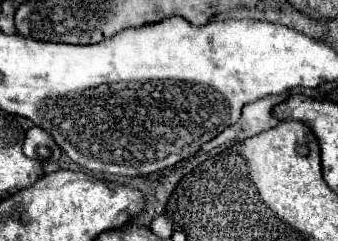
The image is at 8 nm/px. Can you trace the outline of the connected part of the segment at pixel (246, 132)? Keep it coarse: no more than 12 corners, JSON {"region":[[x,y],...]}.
{"region":[[268,96],[246,104],[236,124],[206,142],[194,156],[230,140],[252,138],[278,120],[272,106],[286,96]]}

